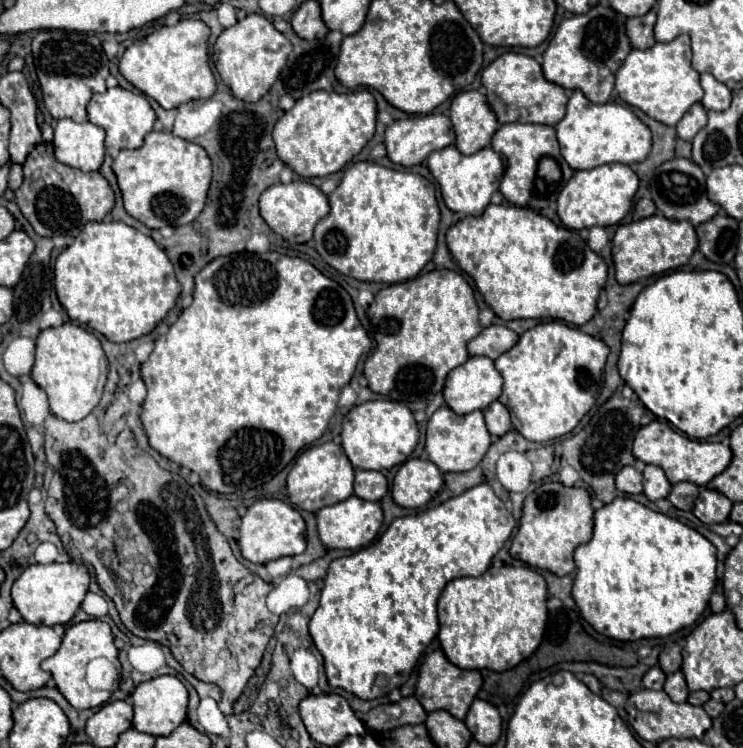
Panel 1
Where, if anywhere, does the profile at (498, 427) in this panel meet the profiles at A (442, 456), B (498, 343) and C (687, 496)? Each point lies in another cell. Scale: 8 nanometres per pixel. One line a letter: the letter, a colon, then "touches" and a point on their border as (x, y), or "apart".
A: touches (486, 425)
B: apart
C: apart

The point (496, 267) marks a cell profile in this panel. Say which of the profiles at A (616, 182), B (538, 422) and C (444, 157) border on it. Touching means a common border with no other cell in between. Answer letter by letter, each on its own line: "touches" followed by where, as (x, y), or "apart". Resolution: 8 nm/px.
A: touches (569, 227)
B: touches (563, 322)
C: touches (477, 215)

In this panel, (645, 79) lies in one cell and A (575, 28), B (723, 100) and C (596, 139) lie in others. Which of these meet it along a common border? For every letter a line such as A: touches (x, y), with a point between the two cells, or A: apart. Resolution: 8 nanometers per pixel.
A: touches (618, 70)
B: touches (701, 87)
C: touches (627, 104)

